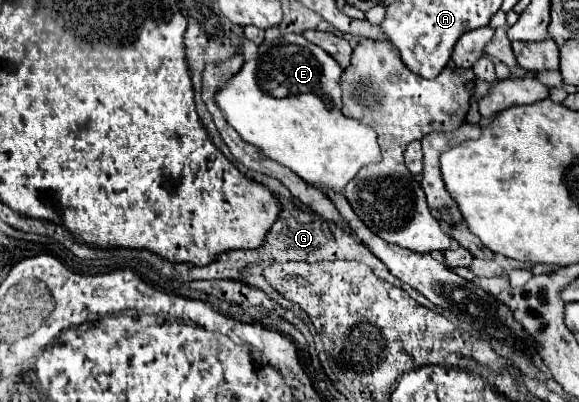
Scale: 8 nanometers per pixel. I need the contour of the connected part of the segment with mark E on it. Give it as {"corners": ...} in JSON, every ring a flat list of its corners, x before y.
{"corners":[[286,33,272,41,264,41,258,55,242,65,238,73,224,81,216,91,216,103,228,117,228,123,244,137,244,141,256,145,266,157,292,169,306,183,318,189,336,189,344,193,344,185,368,163,380,161,380,147,376,133,358,121,342,115,340,99,340,75,342,67,320,47,304,41,298,33]]}

